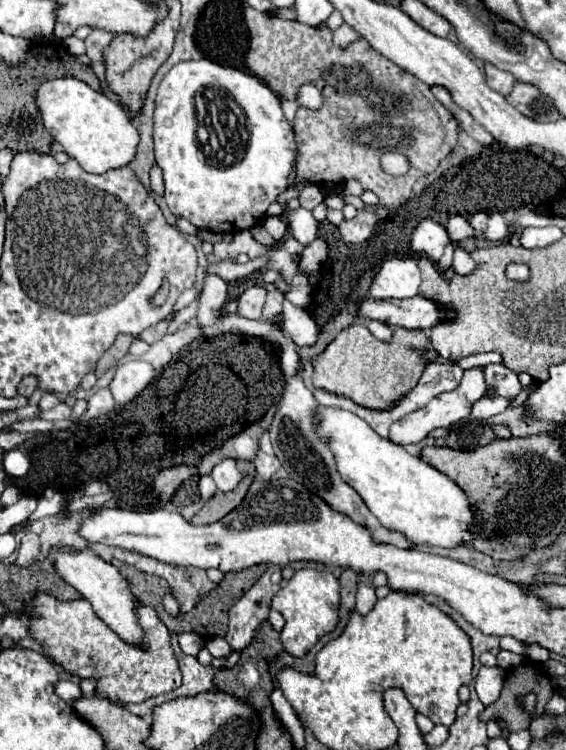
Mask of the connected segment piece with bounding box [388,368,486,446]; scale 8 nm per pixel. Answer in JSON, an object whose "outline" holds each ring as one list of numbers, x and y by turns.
{"outline":[[470,368,470,370,464,372,464,378,462,378,458,390,448,392,448,394,440,394,440,396,436,396,426,408,416,410,416,412,404,416,402,420,394,422,394,424,390,426,390,436,388,436,388,440,394,442,394,444,400,444,400,446,418,444,418,442,422,442,422,440,428,436,428,432,432,432,434,428,448,428,450,424,454,424,454,422,466,418,466,416,470,414,470,410,472,410,472,404,474,404,478,398,482,398,484,394,486,394,486,384,484,384,482,370,480,370,480,368]]}

